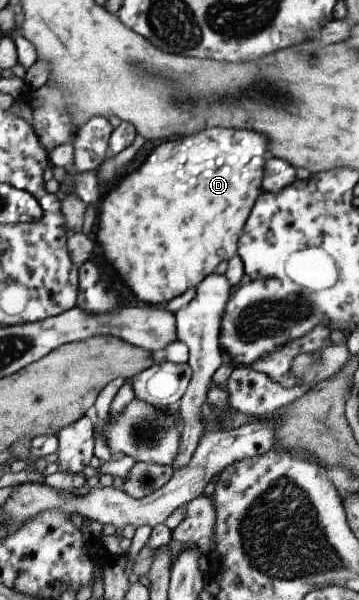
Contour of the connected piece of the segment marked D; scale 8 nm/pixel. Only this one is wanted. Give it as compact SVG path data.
M209 128L209 130L203 130L203 132L197 132L197 134L191 134L191 136L185 136L185 138L177 138L176 140L167 140L167 142L161 142L159 146L153 148L153 152L145 158L143 166L139 166L132 170L129 174L123 175L119 180L127 180L125 184L117 184L113 190L111 188L99 198L99 208L96 212L95 226L92 231L92 239L101 244L101 250L103 250L104 258L107 258L106 262L113 268L116 276L121 280L129 290L133 293L133 296L145 304L155 306L155 304L169 303L172 298L178 297L183 294L187 288L196 287L201 280L203 280L208 274L214 272L215 267L222 260L229 260L236 254L237 241L241 232L243 232L243 226L251 207L255 202L255 198L258 198L259 193L263 190L261 188L261 178L263 178L263 164L267 162L267 158L271 158L269 154L269 142L263 134L257 134L257 132L249 132L249 130L225 130L225 128Z

